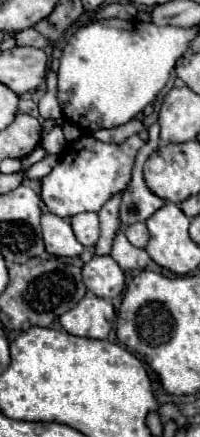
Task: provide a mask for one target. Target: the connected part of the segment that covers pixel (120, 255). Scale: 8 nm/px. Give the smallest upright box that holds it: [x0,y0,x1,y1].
[111,231,151,271]

